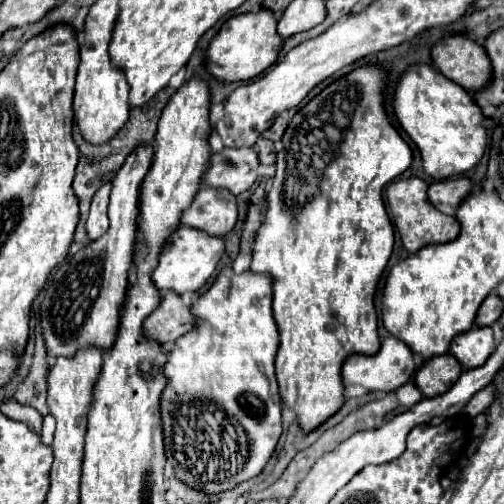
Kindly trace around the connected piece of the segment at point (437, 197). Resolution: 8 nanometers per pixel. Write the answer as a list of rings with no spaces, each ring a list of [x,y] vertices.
[[[469,178],[433,182],[429,186],[429,200],[439,212],[443,212],[447,216],[455,216],[461,202],[471,194],[471,188],[473,188],[473,184]]]

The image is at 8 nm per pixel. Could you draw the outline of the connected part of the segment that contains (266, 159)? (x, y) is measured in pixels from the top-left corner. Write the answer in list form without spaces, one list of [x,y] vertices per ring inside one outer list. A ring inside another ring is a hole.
[[[259,138],[257,146],[259,146],[259,160],[261,160],[261,164],[275,164],[275,146],[273,146],[273,140]]]

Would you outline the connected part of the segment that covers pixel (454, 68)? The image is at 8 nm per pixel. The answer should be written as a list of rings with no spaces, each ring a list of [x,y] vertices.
[[[449,36],[433,46],[433,62],[441,74],[469,92],[489,86],[493,72],[485,48],[467,36]]]

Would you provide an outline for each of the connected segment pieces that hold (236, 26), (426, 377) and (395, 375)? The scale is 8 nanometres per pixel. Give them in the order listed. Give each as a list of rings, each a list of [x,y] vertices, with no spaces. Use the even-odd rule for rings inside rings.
[[[261,8],[259,12],[235,14],[221,26],[217,36],[211,40],[207,52],[207,66],[211,74],[223,82],[251,80],[277,62],[283,42],[285,40],[277,34],[277,20],[271,10]]]
[[[453,354],[435,356],[417,370],[415,384],[423,392],[423,396],[439,396],[449,390],[453,382],[457,382],[461,372],[463,368]]]
[[[387,336],[381,342],[381,348],[377,354],[373,356],[365,356],[365,354],[353,354],[345,360],[343,368],[341,368],[341,378],[343,384],[359,384],[367,390],[381,390],[381,392],[393,392],[399,386],[403,386],[411,374],[415,372],[415,362],[413,362],[413,352],[409,350],[409,346],[405,346],[399,338]]]

